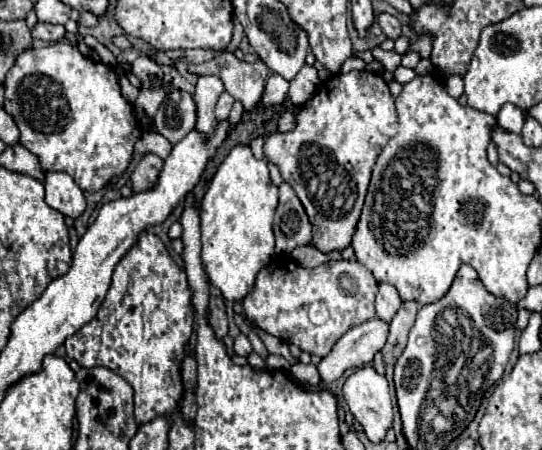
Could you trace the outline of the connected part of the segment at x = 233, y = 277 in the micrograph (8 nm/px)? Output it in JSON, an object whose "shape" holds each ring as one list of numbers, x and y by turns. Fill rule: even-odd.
{"shape":[[238,145,218,167,216,175,210,181,210,187,200,203,200,219,202,219,202,263,208,273,210,283,220,289,226,301,242,301,254,287,256,275,262,267,266,267,274,257,274,233,272,233,272,217,278,205,278,187,272,185,266,161,254,159,250,147]]}

